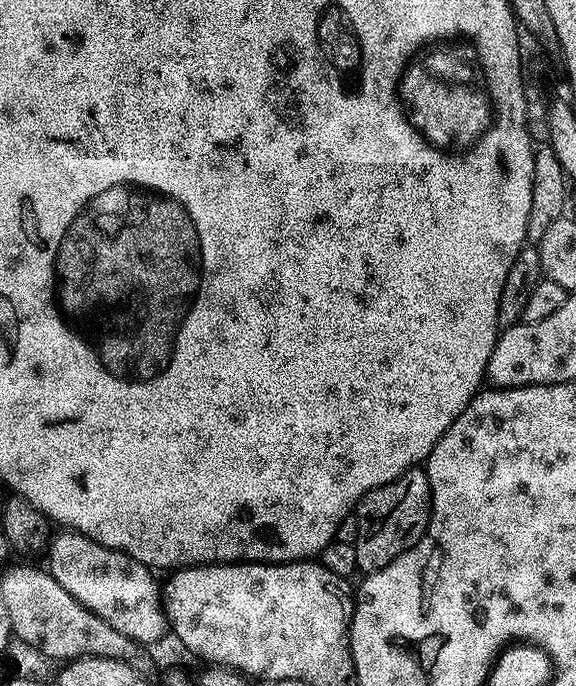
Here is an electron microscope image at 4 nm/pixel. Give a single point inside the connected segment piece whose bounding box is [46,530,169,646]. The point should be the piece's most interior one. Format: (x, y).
(109, 583)

